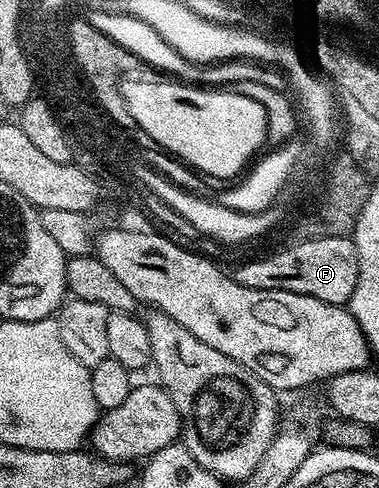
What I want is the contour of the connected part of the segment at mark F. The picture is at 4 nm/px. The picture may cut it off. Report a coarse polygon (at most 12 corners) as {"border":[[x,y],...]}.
{"border":[[348,237],[307,240],[238,267],[250,289],[343,307],[358,285]]}

